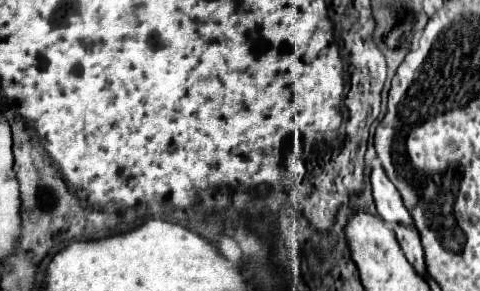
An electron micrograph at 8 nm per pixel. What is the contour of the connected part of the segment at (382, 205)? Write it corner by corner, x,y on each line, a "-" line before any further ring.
373,167
371,185
373,185
373,197
375,197
377,213
381,217
385,217
385,221
389,225
411,225
411,227
415,227
411,213
405,209
399,191
387,179
383,167

